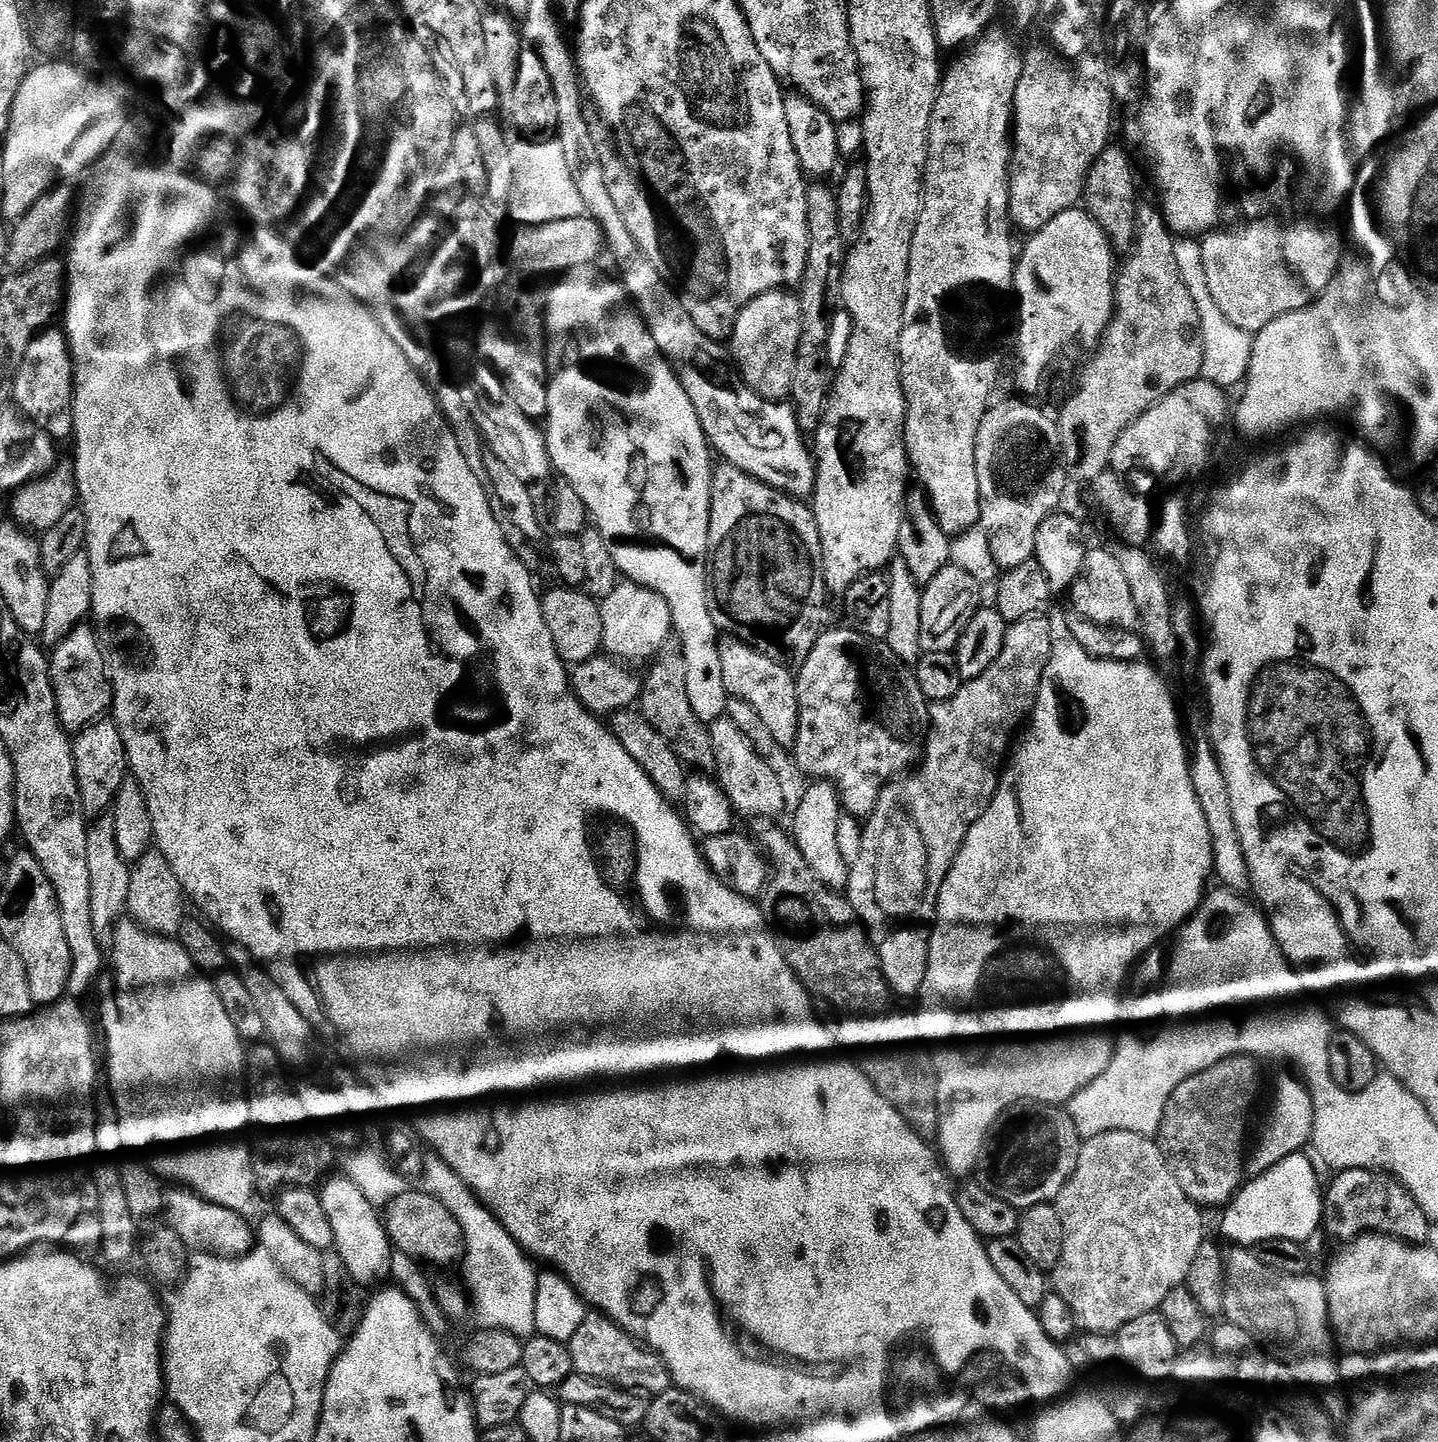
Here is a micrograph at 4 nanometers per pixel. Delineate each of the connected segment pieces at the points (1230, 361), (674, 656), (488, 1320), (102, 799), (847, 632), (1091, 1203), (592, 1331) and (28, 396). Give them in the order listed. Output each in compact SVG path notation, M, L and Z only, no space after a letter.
M1180 238L1174 244L1174 262L1178 262L1178 274L1190 292L1196 307L1196 322L1200 326L1200 341L1202 342L1202 358L1200 376L1214 382L1219 388L1232 390L1232 387L1243 385L1252 357L1253 333L1238 330L1232 322L1223 317L1222 312L1210 298L1209 287L1206 286L1206 272L1202 270L1200 240L1196 238Z
M668 646L651 661L652 669L642 682L638 711L658 735L668 741L676 751L681 764L689 769L708 770L714 765L714 750L710 746L708 728L694 714L690 698L686 695L686 662L684 653Z
M431 1159L423 1161L422 1190L438 1198L438 1202L442 1202L442 1206L446 1206L446 1210L458 1218L458 1226L462 1226L466 1249L462 1261L462 1284L470 1297L470 1312L476 1315L476 1324L481 1329L508 1331L519 1338L531 1337L536 1332L534 1286L537 1269L533 1261L505 1230L500 1219L472 1193L468 1184L462 1182L462 1178L458 1178L458 1174L454 1174L444 1160Z
M101 718L83 728L81 732L75 733L72 740L72 757L85 817L99 818L105 815L113 807L124 780L130 776L126 746L122 742L122 734L116 721Z
M848 626L819 636L820 633L812 640L808 657L794 676L800 707L800 729L794 745L796 768L804 776L813 776L813 781L831 784L847 815L868 818L879 804L885 784L907 773L921 759L921 745L911 744L911 740L925 731L930 704L918 686L913 669L902 663L887 643L868 639Z
M1133 1132L1087 1137L1080 1145L1076 1158L1076 1169L1066 1182L1066 1186L1060 1191L1058 1207L1064 1227L1064 1245L1060 1260L1054 1269L1054 1275L1056 1275L1054 1292L1069 1304L1077 1325L1084 1332L1115 1334L1126 1322L1159 1309L1162 1298L1166 1298L1166 1294L1170 1294L1170 1290L1181 1287L1187 1281L1190 1274L1190 1262L1194 1262L1194 1254L1198 1254L1198 1246L1205 1239L1204 1220L1200 1217L1202 1215L1201 1209L1182 1190L1182 1186L1178 1186L1174 1174L1169 1170L1168 1164L1164 1160L1164 1155L1160 1153L1159 1143L1155 1139Z
M589 1311L588 1316L578 1326L574 1338L567 1343L575 1372L601 1380L603 1384L613 1384L619 1388L643 1390L649 1397L657 1396L673 1387L672 1376L662 1358L648 1351L640 1341L622 1330L611 1318L602 1312Z
M45 329L36 339L32 340L30 346L26 348L26 355L22 358L22 363L18 368L18 374L15 375L15 382L12 387L12 402L17 405L17 411L32 423L41 433L53 441L68 441L71 439L73 430L73 364L72 356L69 354L67 336L61 329Z

